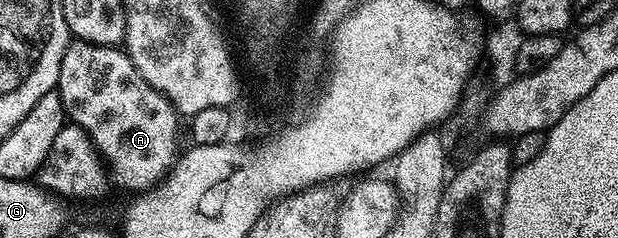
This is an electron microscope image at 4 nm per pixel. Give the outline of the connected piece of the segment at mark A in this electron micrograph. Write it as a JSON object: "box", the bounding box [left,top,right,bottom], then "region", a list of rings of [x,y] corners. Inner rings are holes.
{"box":[55,39,179,190],"region":[[[70,39],[59,66],[55,89],[65,107],[65,115],[91,138],[101,153],[114,185],[122,184],[132,190],[144,190],[164,179],[179,156],[177,148],[177,120],[179,113],[159,90],[155,90],[135,70],[129,53],[120,47],[99,46],[86,40]]]}

